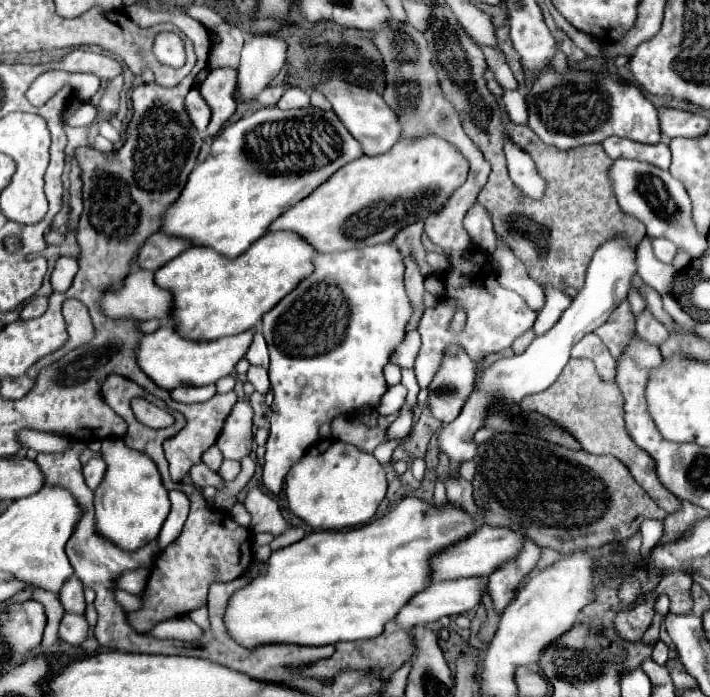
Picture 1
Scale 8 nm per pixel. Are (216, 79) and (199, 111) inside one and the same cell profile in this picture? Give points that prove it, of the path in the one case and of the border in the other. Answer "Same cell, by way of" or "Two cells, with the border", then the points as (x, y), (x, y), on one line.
Two cells, with the border (197, 86), (202, 99), (207, 103), (211, 111), (209, 125), (203, 134)

